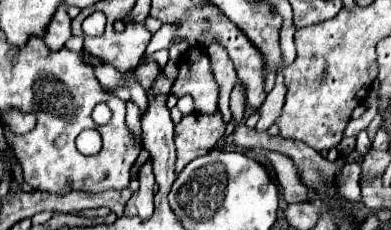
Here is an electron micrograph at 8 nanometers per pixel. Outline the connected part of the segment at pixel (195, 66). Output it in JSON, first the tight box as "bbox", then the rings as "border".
{"bbox":[174,51,218,113],"border":[[[202,51],[200,55],[186,55],[180,59],[178,77],[174,81],[174,97],[190,95],[198,113],[218,111],[218,83],[212,75],[210,57]]]}

